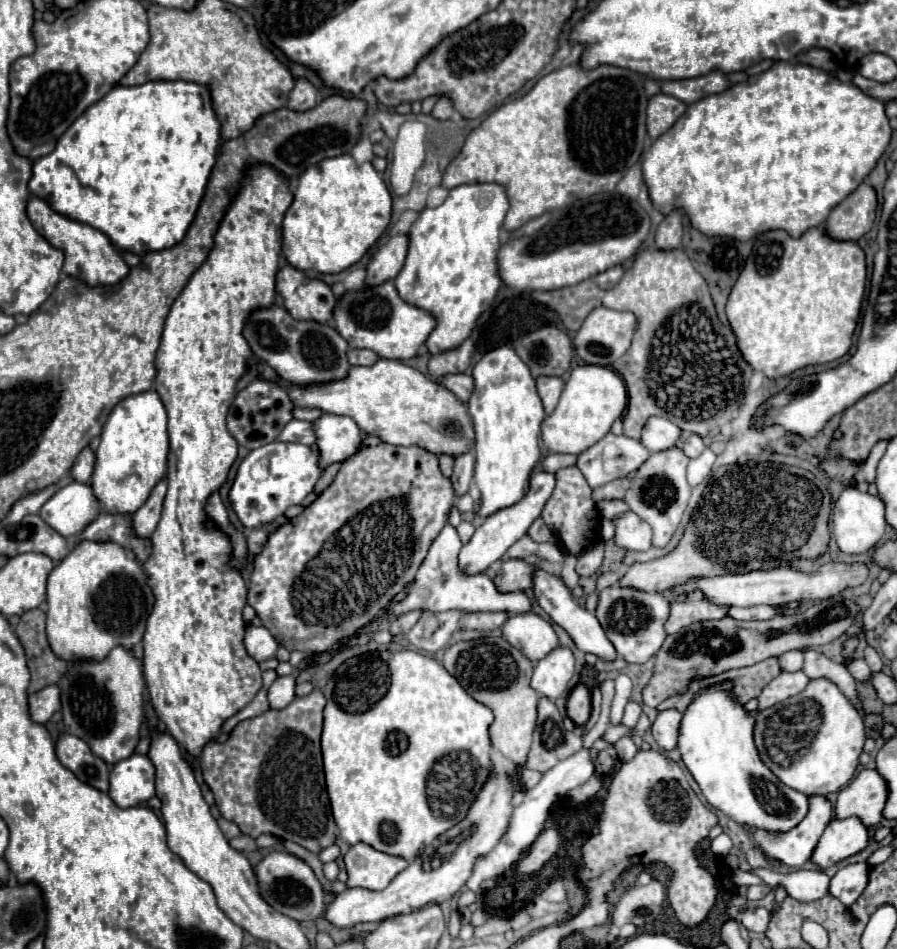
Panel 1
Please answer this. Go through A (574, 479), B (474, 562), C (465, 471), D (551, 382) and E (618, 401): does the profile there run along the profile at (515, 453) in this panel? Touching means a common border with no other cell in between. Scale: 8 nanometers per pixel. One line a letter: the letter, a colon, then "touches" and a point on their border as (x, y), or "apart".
A: apart
B: touches (515, 502)
C: touches (474, 466)
D: touches (540, 397)
E: touches (540, 432)

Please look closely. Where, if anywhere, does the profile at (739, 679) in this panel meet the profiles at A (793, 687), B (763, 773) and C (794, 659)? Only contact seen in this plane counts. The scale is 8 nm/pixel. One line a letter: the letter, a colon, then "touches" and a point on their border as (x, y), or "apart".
A: touches (768, 683)
B: touches (733, 690)
C: touches (779, 664)

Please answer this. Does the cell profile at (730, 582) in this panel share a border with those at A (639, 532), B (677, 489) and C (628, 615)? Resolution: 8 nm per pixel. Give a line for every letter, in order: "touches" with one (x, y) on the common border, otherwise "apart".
A: apart
B: apart
C: touches (665, 598)

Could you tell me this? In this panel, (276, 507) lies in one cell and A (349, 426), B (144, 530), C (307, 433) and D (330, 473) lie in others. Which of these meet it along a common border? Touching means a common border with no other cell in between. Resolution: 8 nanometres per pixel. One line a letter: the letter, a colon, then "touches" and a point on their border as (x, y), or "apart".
A: touches (318, 459)
B: apart
C: touches (296, 441)
D: touches (319, 479)

